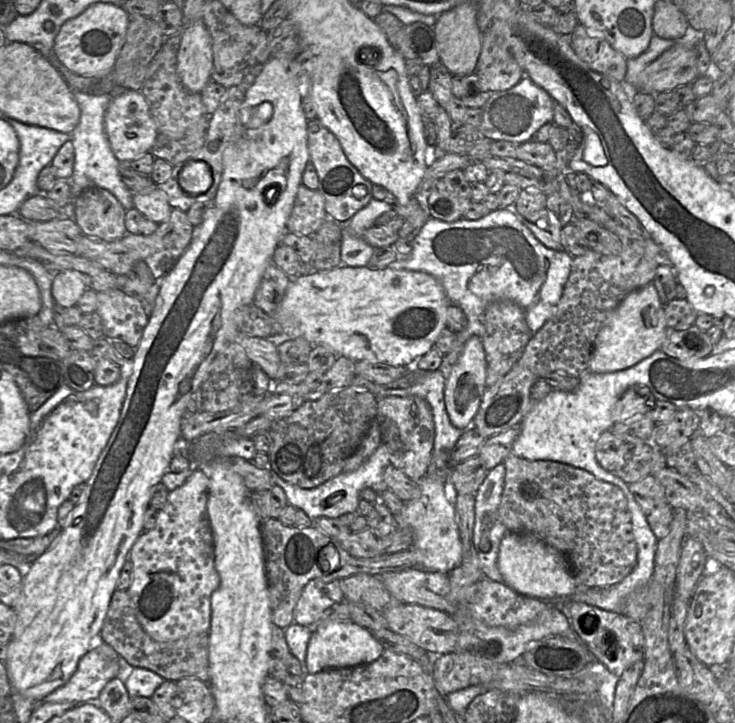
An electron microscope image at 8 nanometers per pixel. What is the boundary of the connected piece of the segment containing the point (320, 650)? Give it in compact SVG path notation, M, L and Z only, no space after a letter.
M352 620L324 621L312 627L306 653L306 672L310 674L330 668L346 668L371 663L378 659L385 649L371 631Z

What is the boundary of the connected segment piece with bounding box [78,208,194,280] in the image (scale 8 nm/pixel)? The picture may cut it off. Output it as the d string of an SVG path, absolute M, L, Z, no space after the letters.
M172 208L169 218L160 223L157 230L149 236L127 233L120 239L104 241L83 234L78 239L78 255L116 275L126 275L135 263L144 261L149 266L154 279L161 280L188 248L193 230L194 226L188 220L186 212Z

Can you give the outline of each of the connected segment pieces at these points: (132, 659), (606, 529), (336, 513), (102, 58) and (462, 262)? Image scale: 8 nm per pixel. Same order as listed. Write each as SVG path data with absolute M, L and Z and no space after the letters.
M114 591L99 636L129 665L153 671L165 681L176 683L182 678L198 678L207 683L209 681L208 633L191 634L168 642L152 639L139 623L127 591Z
M511 452L503 463L505 484L498 512L509 531L536 535L561 550L580 588L614 585L634 569L637 563L637 544L628 504L619 487L598 480L584 469L556 461L526 460Z
M382 442L377 449L354 471L342 472L325 483L311 489L303 489L284 481L270 470L273 483L284 491L288 503L296 509L303 510L315 522L320 517L339 518L340 516L358 510L360 493L365 488L371 488L378 494L388 489L384 479L386 467L390 464L388 450Z
M94 3L61 26L54 41L54 53L59 62L75 74L83 76L106 74L114 68L125 42L128 22L129 14L124 8L111 3Z
M499 208L473 221L461 218L454 222L444 222L429 218L412 244L412 252L408 259L392 262L387 267L394 270L422 271L432 275L440 282L450 302L458 305L468 319L465 329L457 332L453 349L442 357L439 369L445 379L449 377L453 365L460 357L465 342L473 335L482 339L483 312L490 303L508 300L518 305L524 311L532 333L536 333L550 320L558 308L574 258L564 250L556 251L545 247L513 209Z

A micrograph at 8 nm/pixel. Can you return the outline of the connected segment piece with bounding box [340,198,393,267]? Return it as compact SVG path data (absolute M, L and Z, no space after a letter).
M371 199L342 227L342 242L340 257L343 265L348 267L365 267L373 255L374 247L363 239L363 233L371 228L382 214L393 210L386 202Z

